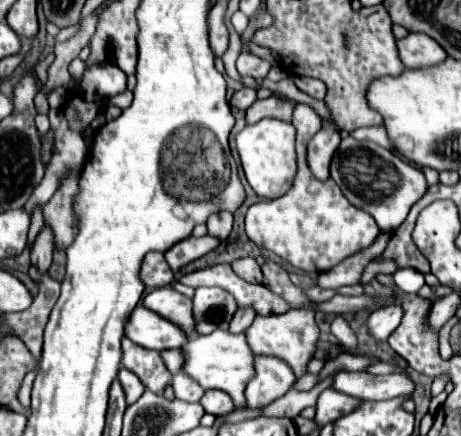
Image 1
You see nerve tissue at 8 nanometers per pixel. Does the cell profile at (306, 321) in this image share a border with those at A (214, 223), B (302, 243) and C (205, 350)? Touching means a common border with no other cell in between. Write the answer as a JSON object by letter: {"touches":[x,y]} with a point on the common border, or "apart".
{"A":"apart","B":"apart","C":{"touches":[249,344]}}

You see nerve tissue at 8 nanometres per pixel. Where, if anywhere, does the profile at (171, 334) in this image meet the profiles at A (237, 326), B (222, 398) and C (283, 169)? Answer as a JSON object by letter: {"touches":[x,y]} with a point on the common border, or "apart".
{"A":"apart","B":"apart","C":"apart"}

